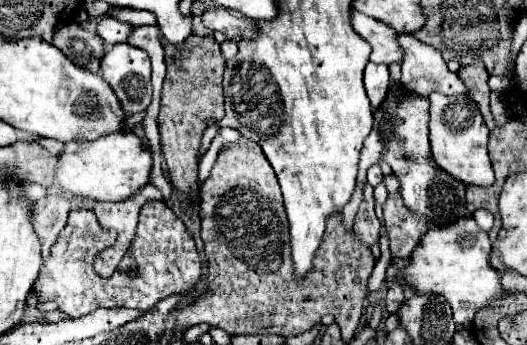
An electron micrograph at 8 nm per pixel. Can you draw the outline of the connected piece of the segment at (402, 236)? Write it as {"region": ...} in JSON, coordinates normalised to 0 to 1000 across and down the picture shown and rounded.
{"region":[[[757,559],[738,565],[727,594],[731,664],[742,693],[742,739],[776,745],[795,704],[799,681],[810,670],[810,641],[787,617],[780,617]]]}

